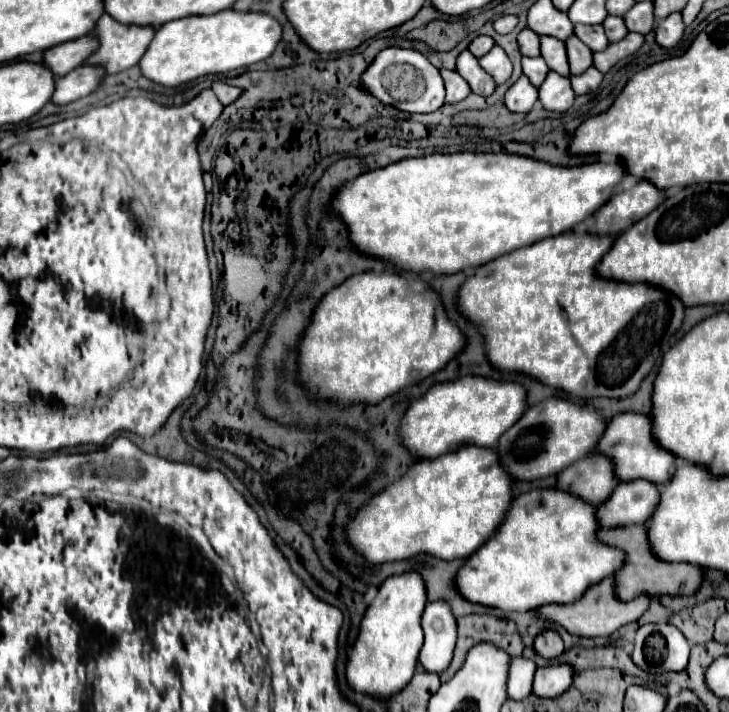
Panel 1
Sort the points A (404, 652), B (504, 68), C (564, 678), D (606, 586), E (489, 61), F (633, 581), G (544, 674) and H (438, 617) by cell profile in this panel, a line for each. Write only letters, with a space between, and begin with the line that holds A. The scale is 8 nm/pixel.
A
B E
C G
D
F
H

